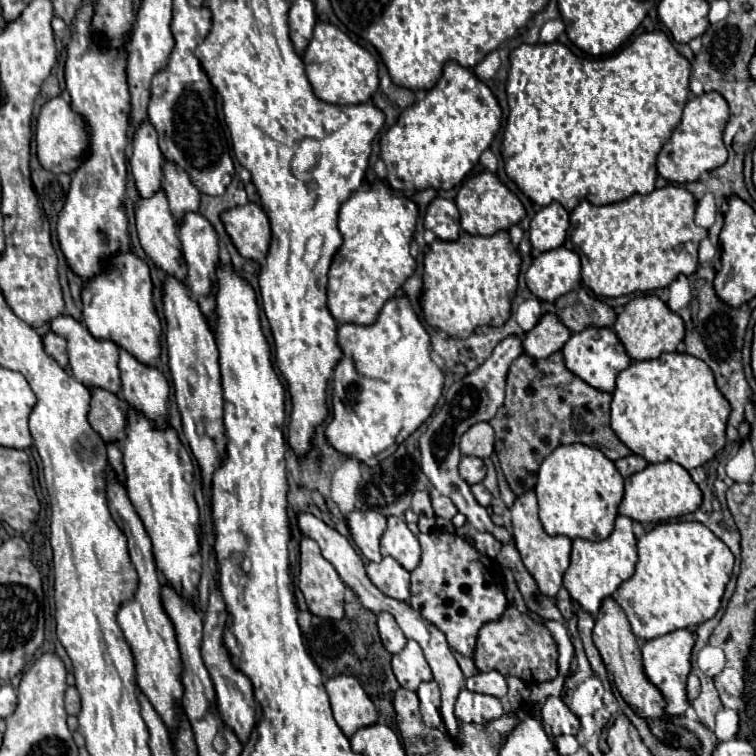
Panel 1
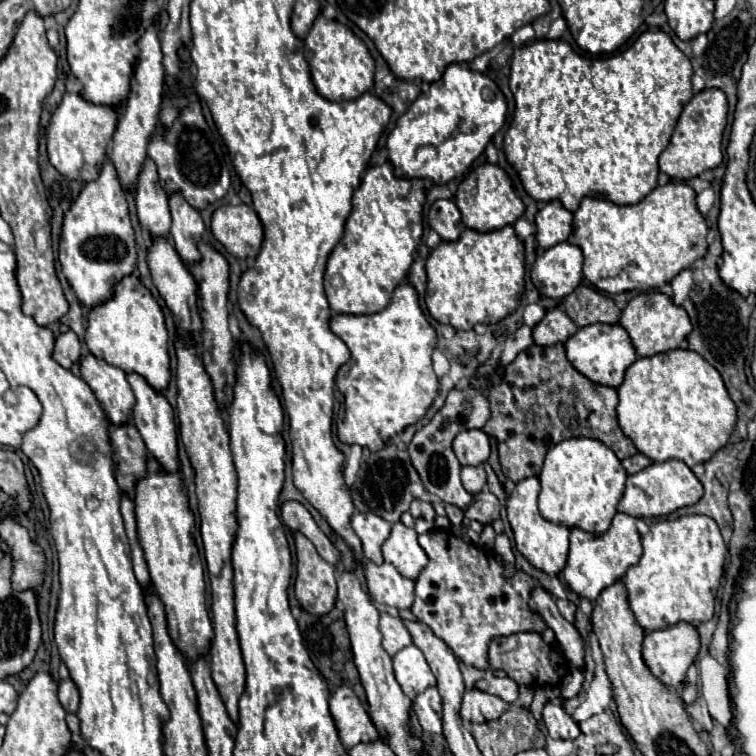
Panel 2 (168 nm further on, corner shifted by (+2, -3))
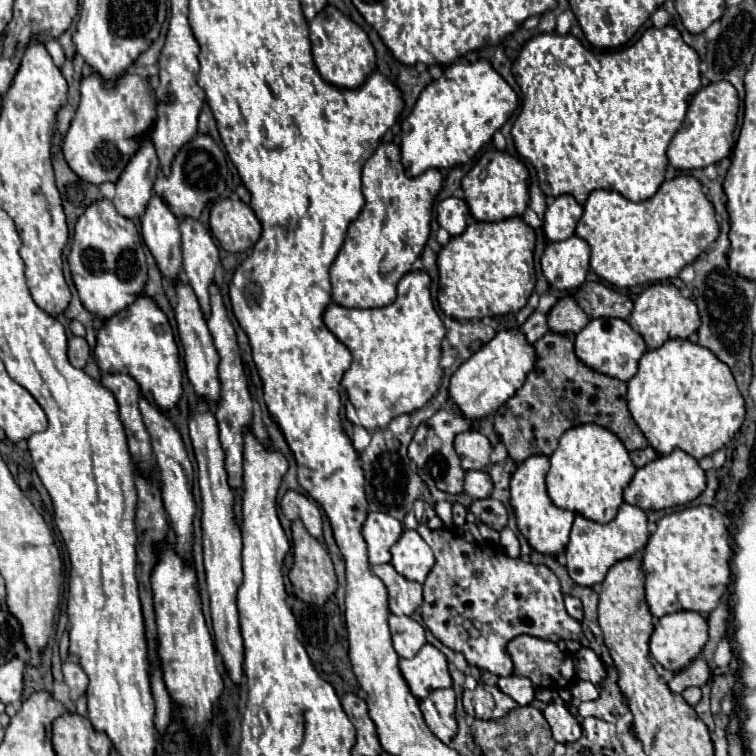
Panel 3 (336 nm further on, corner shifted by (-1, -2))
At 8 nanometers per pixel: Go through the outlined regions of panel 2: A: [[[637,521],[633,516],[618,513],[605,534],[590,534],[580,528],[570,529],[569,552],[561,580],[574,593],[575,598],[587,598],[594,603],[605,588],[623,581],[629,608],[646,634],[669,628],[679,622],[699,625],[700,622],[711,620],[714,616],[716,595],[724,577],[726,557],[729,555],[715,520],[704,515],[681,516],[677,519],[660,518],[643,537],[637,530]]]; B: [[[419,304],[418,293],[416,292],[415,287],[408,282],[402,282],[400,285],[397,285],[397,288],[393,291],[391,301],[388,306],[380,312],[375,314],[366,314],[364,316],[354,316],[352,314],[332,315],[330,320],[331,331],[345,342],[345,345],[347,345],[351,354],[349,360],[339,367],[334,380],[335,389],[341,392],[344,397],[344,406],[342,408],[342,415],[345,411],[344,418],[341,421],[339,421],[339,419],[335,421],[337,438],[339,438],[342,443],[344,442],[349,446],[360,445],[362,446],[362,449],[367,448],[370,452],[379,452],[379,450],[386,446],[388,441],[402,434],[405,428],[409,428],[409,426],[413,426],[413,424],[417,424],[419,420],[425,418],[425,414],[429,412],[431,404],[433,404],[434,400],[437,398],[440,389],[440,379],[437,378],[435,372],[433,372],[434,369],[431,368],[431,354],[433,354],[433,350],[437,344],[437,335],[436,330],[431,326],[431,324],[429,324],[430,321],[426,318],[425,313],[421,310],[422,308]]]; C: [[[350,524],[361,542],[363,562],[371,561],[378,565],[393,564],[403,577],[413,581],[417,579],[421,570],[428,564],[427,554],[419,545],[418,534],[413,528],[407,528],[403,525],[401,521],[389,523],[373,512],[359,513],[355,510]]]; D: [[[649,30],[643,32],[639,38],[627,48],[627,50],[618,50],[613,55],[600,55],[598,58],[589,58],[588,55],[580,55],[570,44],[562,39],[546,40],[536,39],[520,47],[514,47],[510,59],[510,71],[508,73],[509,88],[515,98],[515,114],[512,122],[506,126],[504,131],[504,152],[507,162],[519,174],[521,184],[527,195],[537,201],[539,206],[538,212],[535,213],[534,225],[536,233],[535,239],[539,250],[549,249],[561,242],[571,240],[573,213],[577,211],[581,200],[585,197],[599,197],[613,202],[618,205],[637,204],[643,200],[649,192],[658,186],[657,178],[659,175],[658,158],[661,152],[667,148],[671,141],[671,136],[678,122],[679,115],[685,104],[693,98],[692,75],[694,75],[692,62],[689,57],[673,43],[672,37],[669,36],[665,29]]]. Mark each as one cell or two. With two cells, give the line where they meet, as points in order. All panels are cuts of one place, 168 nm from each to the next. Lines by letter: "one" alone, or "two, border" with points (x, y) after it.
A: two, border (642, 537), (640, 539), (642, 547), (640, 557), (621, 579)
B: one
C: two, border (392, 523), (390, 531), (381, 546), (381, 557), (384, 562)
D: two, border (541, 205), (544, 202), (557, 199), (572, 213)

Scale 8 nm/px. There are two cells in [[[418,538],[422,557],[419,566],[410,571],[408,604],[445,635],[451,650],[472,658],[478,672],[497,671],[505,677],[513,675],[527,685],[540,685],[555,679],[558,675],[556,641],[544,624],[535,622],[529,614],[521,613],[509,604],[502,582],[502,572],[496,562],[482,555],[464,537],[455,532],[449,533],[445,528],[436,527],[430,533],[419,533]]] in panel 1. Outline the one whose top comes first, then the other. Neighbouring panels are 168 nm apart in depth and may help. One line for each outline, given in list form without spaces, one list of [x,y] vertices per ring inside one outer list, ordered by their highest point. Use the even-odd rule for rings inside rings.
[[[436,527],[430,533],[419,533],[418,538],[422,557],[419,566],[410,571],[408,604],[415,611],[419,611],[427,621],[431,621],[445,635],[452,651],[461,653],[464,657],[472,658],[477,645],[479,630],[487,623],[498,621],[509,605],[504,591],[501,569],[494,560],[482,555],[464,537],[455,532],[449,533],[445,528]]]
[[[511,604],[498,621],[487,623],[479,630],[472,660],[478,672],[497,671],[505,677],[513,675],[527,685],[551,682],[558,675],[557,644],[549,629]]]

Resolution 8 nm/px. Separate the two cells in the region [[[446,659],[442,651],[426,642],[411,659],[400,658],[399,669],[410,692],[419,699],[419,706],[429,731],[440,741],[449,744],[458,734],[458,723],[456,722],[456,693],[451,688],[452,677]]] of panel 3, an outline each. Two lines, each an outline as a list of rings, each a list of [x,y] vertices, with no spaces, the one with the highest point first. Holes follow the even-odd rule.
[[[429,643],[411,659],[400,658],[399,669],[414,697],[424,700],[435,689],[451,688],[446,655]]]
[[[452,688],[435,689],[419,706],[429,731],[449,744],[458,734],[456,722],[456,693]]]

